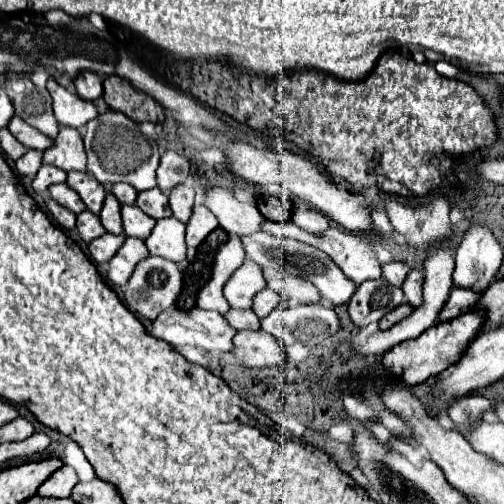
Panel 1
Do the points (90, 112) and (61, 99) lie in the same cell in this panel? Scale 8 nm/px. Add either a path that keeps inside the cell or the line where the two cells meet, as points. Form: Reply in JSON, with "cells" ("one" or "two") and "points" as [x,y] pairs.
{"cells":"one","points":[[70,117]]}

